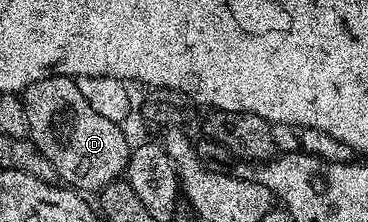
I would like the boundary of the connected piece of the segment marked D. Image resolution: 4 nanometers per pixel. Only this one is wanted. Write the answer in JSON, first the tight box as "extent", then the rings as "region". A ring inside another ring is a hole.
{"extent":[21,77,132,191],"region":[[[45,77],[29,85],[21,99],[28,115],[29,140],[34,142],[44,159],[52,163],[69,188],[97,191],[125,174],[132,141],[126,138],[119,122],[104,119],[104,115],[88,107],[75,78]]]}

